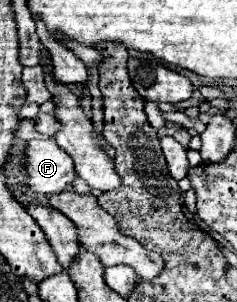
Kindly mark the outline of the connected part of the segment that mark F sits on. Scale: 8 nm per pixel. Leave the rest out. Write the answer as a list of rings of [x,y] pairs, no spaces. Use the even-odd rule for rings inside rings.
[[[30,140],[24,150],[24,186],[40,194],[56,194],[72,188],[76,170],[72,158],[52,140]]]

